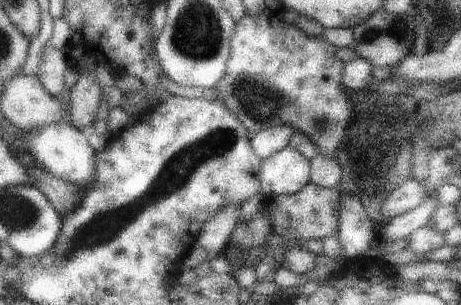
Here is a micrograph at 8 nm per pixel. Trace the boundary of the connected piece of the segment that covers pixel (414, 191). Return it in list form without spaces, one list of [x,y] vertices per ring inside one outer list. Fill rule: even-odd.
[[[407,180],[402,188],[388,191],[387,197],[382,200],[382,215],[386,220],[392,219],[396,214],[403,214],[417,206],[426,196],[423,187],[418,181]]]

